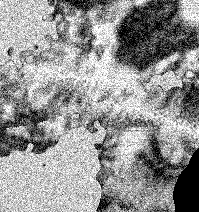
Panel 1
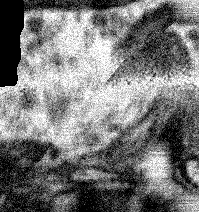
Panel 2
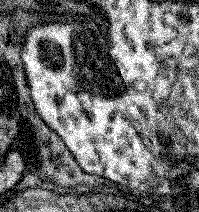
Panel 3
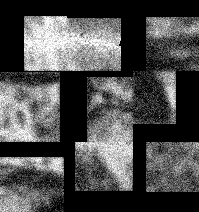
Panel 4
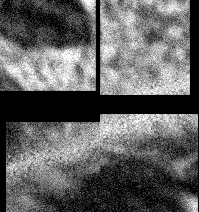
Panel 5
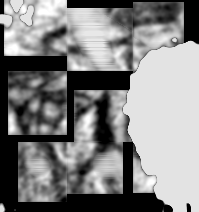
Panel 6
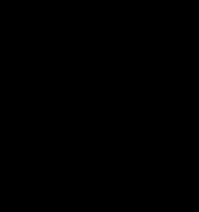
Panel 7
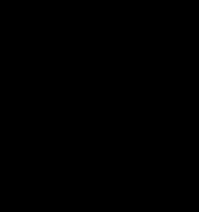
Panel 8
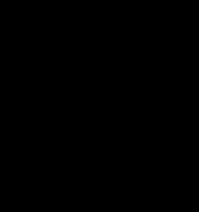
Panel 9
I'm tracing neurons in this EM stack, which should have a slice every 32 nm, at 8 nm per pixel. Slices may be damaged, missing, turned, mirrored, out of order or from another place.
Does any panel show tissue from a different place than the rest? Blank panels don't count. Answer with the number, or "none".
6

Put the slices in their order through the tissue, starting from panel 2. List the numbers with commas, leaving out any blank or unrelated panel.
2, 5, 1, 3, 4

